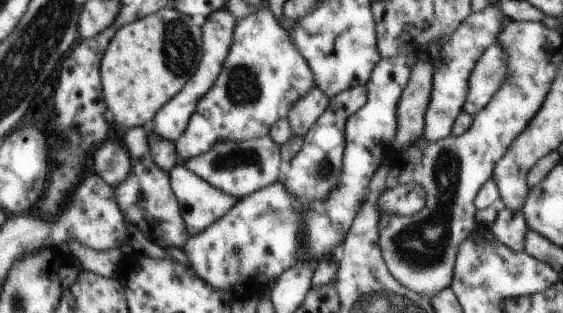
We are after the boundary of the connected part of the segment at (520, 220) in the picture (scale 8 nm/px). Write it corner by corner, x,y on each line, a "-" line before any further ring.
500,205
496,220
488,229
508,248
518,252
525,250
524,238
529,226
525,221
525,215
522,214
522,209
510,210

